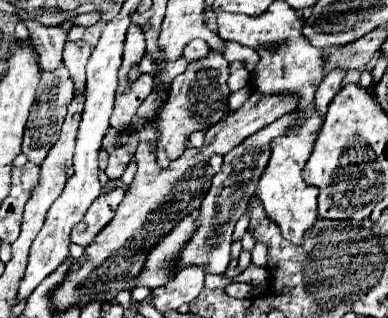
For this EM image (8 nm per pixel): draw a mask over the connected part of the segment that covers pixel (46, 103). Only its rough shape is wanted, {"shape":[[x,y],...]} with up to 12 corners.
{"shape":[[67,70],[43,72],[23,154],[43,162],[73,100]]}

